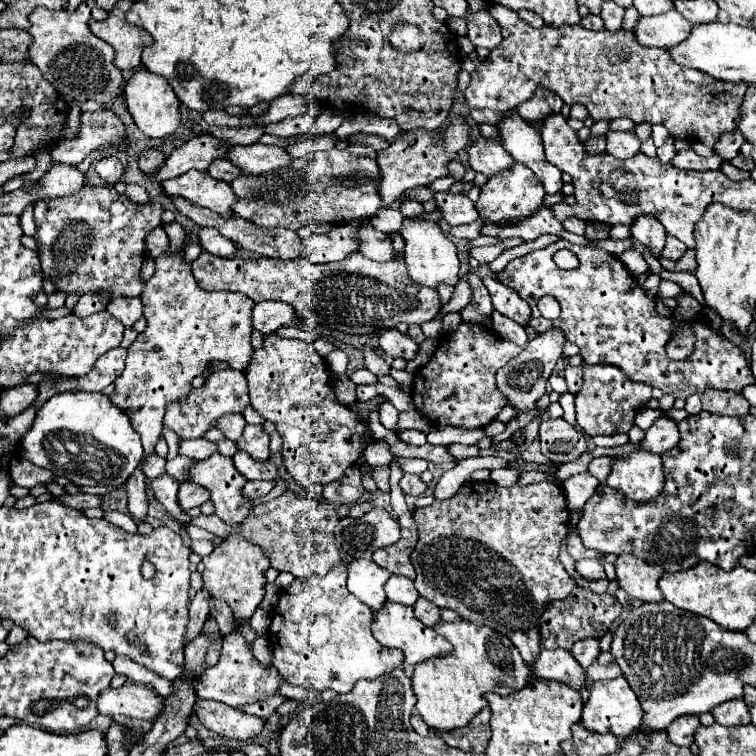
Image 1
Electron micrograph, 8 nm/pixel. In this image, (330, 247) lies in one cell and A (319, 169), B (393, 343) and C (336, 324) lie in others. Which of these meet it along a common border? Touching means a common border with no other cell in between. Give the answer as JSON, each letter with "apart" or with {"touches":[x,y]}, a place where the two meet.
{"A":{"touches":[345,221]},"B":"apart","C":{"touches":[326,263]}}

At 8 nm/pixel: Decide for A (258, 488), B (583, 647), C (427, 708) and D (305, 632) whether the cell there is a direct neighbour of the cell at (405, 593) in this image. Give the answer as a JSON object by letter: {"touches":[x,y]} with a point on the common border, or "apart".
{"A":"apart","B":"apart","C":"apart","D":"apart"}

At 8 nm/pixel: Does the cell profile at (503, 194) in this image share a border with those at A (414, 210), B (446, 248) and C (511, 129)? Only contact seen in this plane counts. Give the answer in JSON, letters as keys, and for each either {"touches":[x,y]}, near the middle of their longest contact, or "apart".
{"A":"apart","B":"apart","C":{"touches":[534,174]}}

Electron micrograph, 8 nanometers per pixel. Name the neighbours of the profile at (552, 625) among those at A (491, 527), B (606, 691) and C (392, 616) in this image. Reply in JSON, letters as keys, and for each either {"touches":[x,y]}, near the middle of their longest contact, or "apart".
{"A":{"touches":[544,613]},"B":"apart","C":"apart"}

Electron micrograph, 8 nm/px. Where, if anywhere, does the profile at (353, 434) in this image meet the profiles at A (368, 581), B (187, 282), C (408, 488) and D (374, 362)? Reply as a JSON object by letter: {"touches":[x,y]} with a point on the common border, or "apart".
{"A":"apart","B":{"touches":[251,361]},"C":"apart","D":"apart"}

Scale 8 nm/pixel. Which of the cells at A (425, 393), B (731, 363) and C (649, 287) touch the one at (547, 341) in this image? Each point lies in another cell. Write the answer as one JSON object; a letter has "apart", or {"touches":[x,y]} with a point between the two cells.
{"A":{"touches":[499,370]},"B":{"touches":[557,327]},"C":"apart"}

